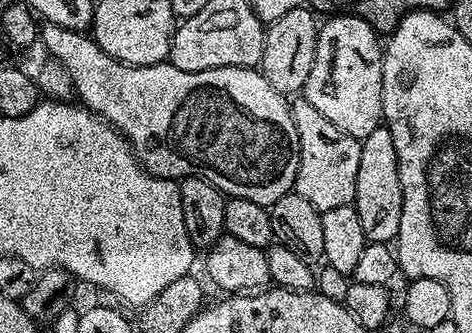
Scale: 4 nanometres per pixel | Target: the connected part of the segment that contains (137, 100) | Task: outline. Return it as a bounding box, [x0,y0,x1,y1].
[40,22,300,208]

